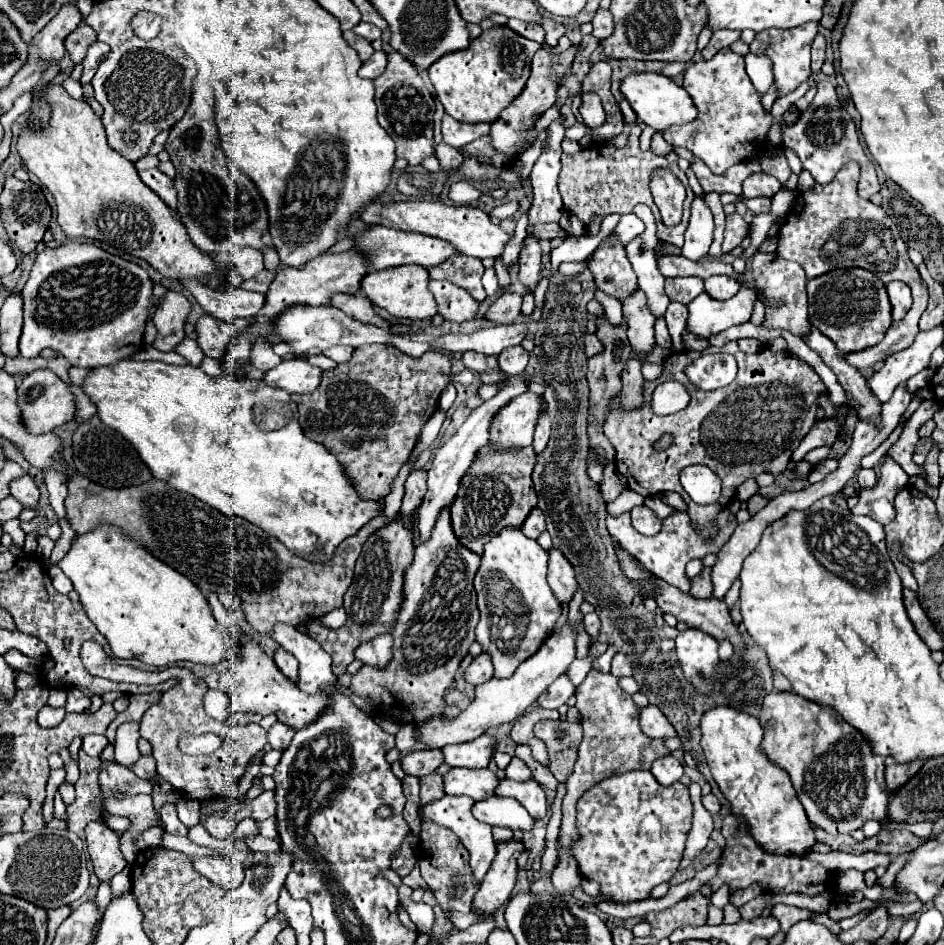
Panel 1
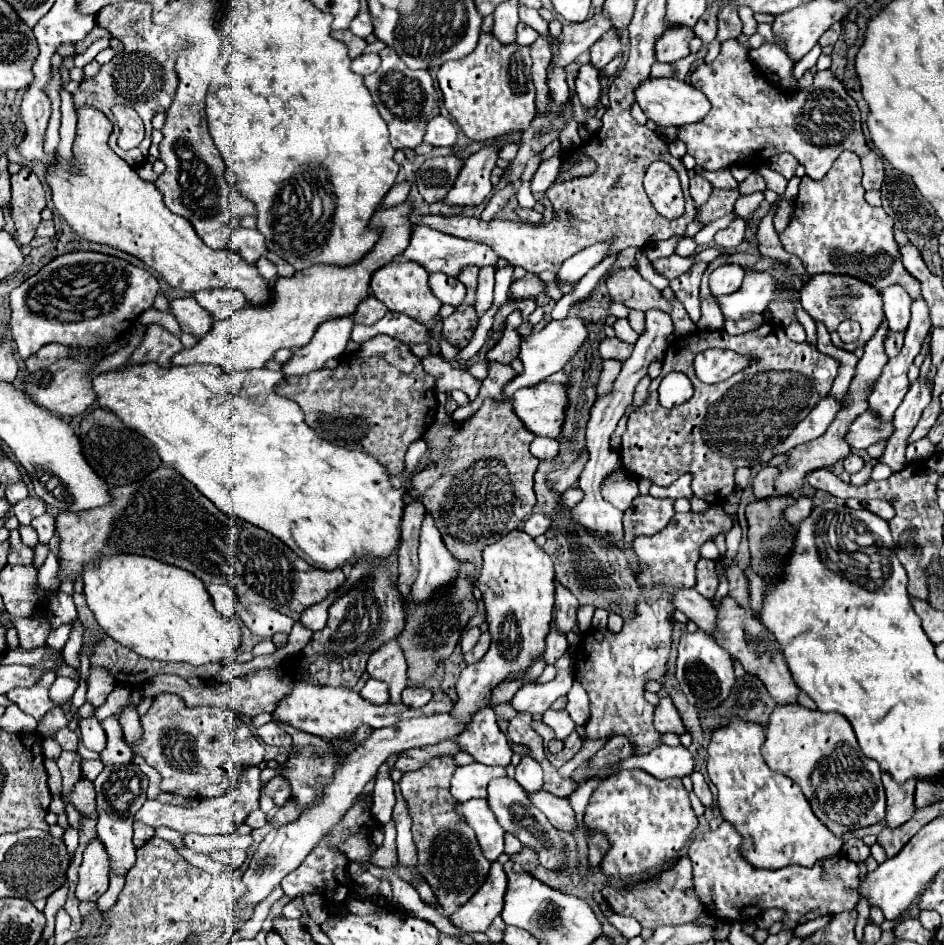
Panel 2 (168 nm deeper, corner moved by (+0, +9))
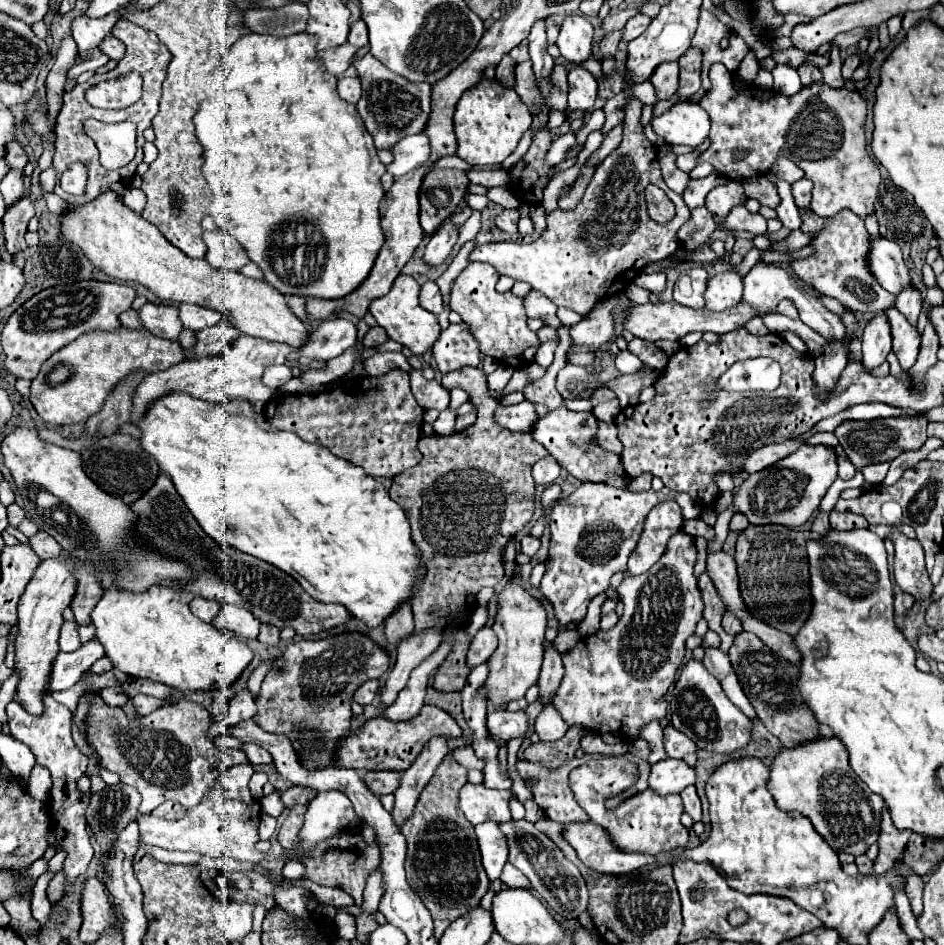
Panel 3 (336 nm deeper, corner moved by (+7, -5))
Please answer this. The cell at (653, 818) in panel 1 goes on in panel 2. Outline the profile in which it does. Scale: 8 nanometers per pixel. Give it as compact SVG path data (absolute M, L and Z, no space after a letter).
M622 770L618 774L604 778L600 786L594 790L584 814L584 824L588 824L592 834L602 834L610 844L600 862L602 872L608 878L628 880L642 876L654 868L664 868L674 860L678 860L680 850L686 846L686 842L690 842L692 832L698 826L698 818L690 806L688 792L680 778L658 780L644 770Z

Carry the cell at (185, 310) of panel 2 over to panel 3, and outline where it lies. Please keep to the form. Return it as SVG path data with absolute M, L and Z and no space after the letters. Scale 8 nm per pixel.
M147 302L137 310L139 322L143 328L147 328L151 334L167 340L177 340L179 332L183 330L181 320L177 318L177 306L163 306L163 304L151 304Z

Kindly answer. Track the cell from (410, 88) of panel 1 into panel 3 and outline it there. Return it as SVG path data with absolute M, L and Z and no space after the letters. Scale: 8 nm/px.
M369 52L353 62L357 70L357 78L361 80L363 96L357 104L357 112L373 136L375 148L391 150L395 142L399 142L403 136L411 134L409 124L425 124L431 112L431 86L427 82L409 82L407 78L399 78L391 70L387 70L377 58L373 58Z

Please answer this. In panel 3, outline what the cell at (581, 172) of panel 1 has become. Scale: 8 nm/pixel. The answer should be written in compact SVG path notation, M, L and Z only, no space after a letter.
M631 100L625 108L625 130L623 130L623 142L619 144L617 150L613 150L613 154L609 154L595 170L583 198L579 200L577 208L571 212L563 212L563 210L555 210L549 214L547 218L547 232L543 232L543 236L531 244L513 244L513 242L497 242L497 244L483 244L473 248L469 260L477 260L477 262L487 262L491 264L499 274L503 276L511 276L513 280L523 280L529 282L535 290L543 292L549 300L553 300L557 306L565 306L575 310L577 314L585 316L591 312L591 308L607 298L607 296L615 296L619 292L623 292L627 288L627 284L637 276L637 268L635 262L639 260L639 272L651 264L651 262L659 262L665 260L667 256L671 256L677 248L677 230L681 224L685 224L689 220L689 208L685 206L681 194L671 192L671 202L677 208L677 218L667 222L667 224L657 224L649 218L647 214L647 206L645 206L645 188L649 184L657 184L661 178L661 170L659 170L659 160L657 160L657 146L653 142L647 140L647 136L643 134L643 124L641 124L641 102L639 100Z

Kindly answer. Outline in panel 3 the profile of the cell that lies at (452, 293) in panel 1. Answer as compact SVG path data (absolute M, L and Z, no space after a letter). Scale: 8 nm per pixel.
M427 282L423 288L421 288L421 306L433 314L439 314L443 310L443 296L441 296L441 290L435 282Z

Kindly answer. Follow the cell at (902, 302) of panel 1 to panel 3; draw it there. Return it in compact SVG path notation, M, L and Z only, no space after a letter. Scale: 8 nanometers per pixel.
M887 310L889 322L891 322L891 334L893 334L893 352L905 372L913 368L919 354L921 334L915 326L899 312L899 310Z

